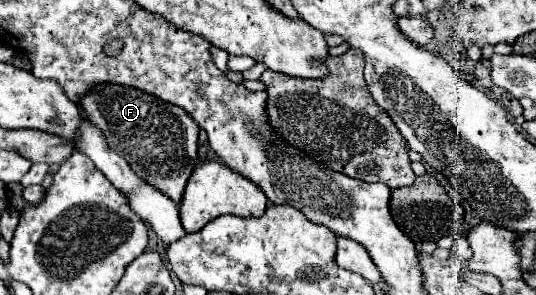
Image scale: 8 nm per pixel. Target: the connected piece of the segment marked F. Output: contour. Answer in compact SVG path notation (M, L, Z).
M96 85L82 101L84 113L98 125L108 145L132 165L132 171L148 185L160 189L174 203L180 203L184 187L198 161L198 125L184 109L160 101L124 85Z

